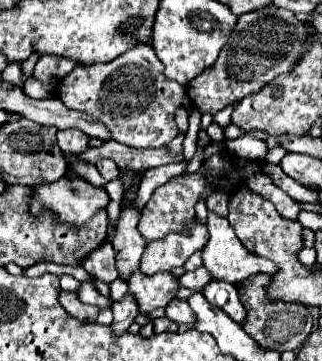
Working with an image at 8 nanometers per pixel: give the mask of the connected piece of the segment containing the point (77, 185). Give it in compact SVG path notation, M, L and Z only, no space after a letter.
M68 172L62 178L58 178L56 182L42 182L42 184L34 184L30 188L32 188L32 196L30 196L28 208L30 208L30 214L34 218L38 218L44 212L50 212L56 216L56 220L60 224L66 224L74 230L80 230L96 212L106 210L110 204L110 196L108 196L104 186L96 186L82 176L74 178Z

